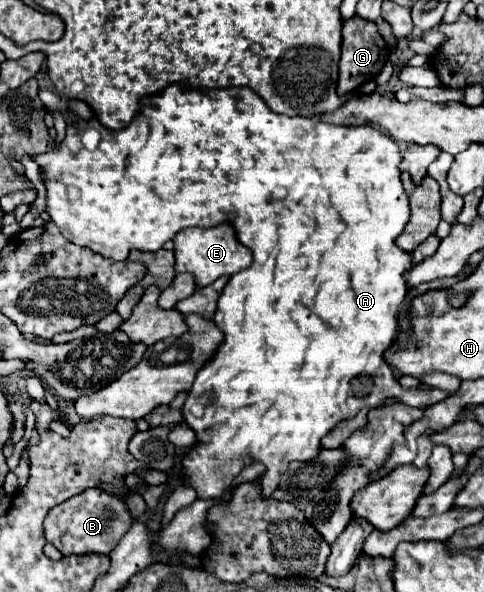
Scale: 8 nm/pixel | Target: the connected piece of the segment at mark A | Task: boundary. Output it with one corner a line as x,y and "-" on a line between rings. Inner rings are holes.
180,84
168,86
164,92
142,100
140,112
136,118
124,128
124,130
110,130
100,126
100,146
90,152
82,146
80,138
82,134
78,130
92,128
92,120
78,120
74,124
68,124
66,138
50,152
44,152
40,156
34,156
32,160
40,166
44,174
46,184
46,212
52,218
52,222
58,226
60,234
78,244
88,246
94,252
102,254
110,260
126,260
130,250
156,250
156,248
144,248
144,246
158,246
162,248
164,242
172,240
176,232
184,228
208,228
222,222
228,222
236,228
238,240
254,252
254,262
248,270
240,270
236,276
230,278
226,284
220,300
218,310
214,316
216,326
224,332
224,342
220,344
218,352
212,356
210,362
204,364
204,368
198,372
196,382
188,394
186,406
184,406
184,418
188,426
196,432
198,444
182,456
184,466
184,484
192,486
200,498
218,498
224,494
224,490
232,488
232,478
246,466
254,462
262,462
266,466
266,474
262,476
264,496
270,496
278,488
278,480
282,472
288,468
292,460
314,460
320,450
320,440
326,436
338,422
352,418
356,414
356,408
364,406
380,406
386,398
396,398
408,406
426,408
430,404
436,404
446,398
446,392
438,388
422,390
422,388
410,388
404,390
398,380
394,380
392,370
388,362
384,360
384,352
394,340
396,334
396,312
400,302
404,300
408,286
404,280
404,272
412,268
410,254
396,246
396,238
404,230
404,226
410,220
410,200
408,194
402,188
400,182
400,148
398,144
380,132
380,128
352,128
352,126
336,126
326,124
316,118
290,118
272,112
264,100
252,92
250,88
220,88
220,90
196,90
196,88
184,88
-
274,186
284,186
288,190
288,196
284,200
274,200
272,190

